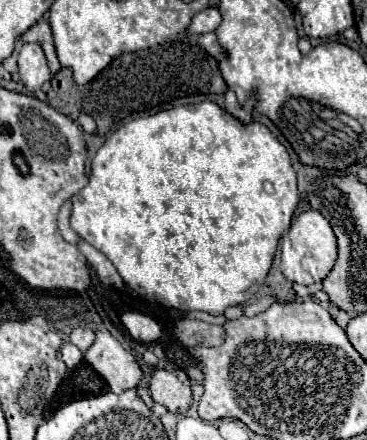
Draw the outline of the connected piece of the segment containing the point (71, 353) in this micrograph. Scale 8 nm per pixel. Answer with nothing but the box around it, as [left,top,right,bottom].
[60,342,84,368]

